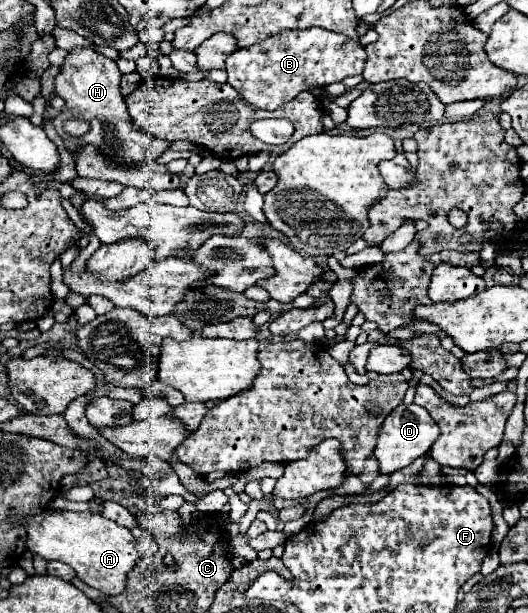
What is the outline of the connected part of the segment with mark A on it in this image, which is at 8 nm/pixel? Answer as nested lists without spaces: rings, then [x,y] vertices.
[[[42,512],[22,520],[28,532],[28,550],[40,554],[44,560],[62,560],[72,566],[76,576],[88,586],[100,590],[104,596],[116,596],[126,590],[128,574],[142,554],[136,550],[132,532],[100,514],[92,512]]]

